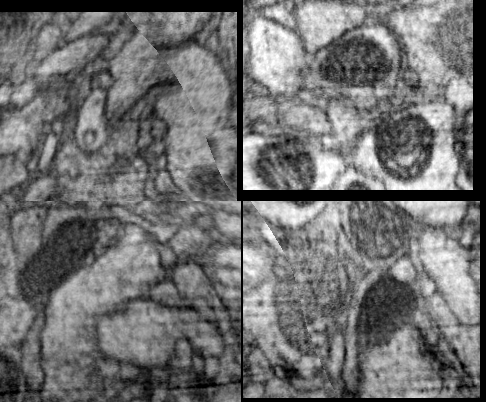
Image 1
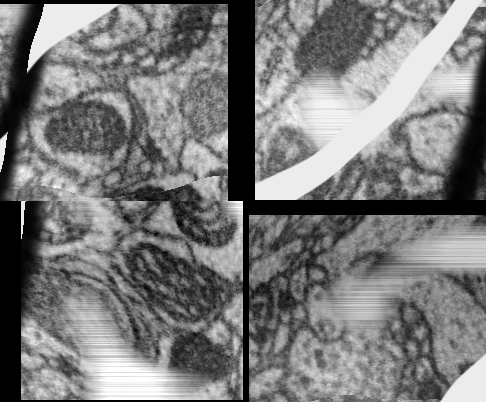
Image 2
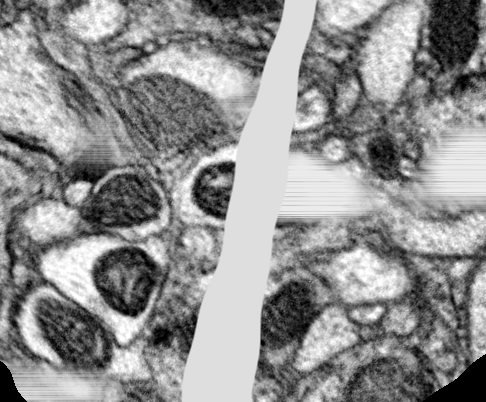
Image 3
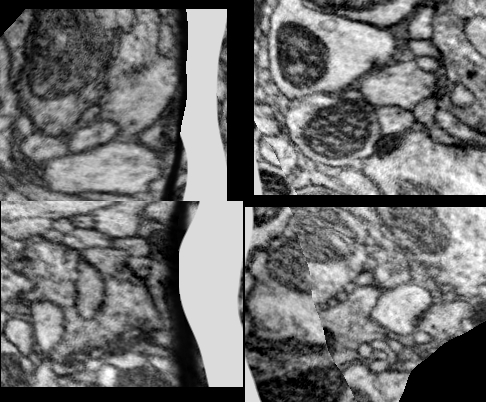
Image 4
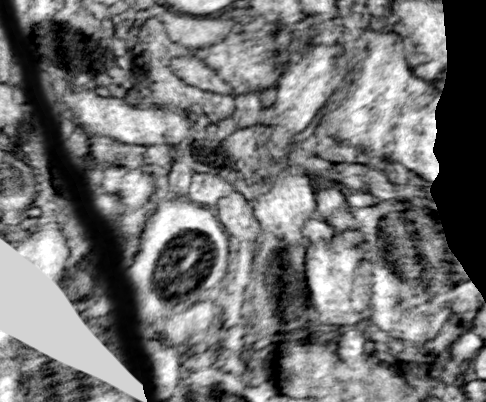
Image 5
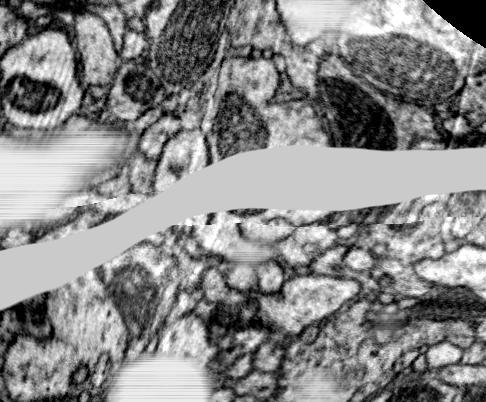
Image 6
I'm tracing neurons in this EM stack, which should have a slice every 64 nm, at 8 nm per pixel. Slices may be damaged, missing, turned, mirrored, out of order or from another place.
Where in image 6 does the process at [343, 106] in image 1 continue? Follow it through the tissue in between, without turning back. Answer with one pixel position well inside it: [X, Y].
[149, 145]

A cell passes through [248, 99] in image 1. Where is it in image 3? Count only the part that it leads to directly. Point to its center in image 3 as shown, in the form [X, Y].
[371, 222]

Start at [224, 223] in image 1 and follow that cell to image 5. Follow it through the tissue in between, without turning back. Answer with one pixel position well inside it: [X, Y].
[180, 176]

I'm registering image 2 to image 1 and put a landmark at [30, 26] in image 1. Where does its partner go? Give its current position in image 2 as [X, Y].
[256, 227]

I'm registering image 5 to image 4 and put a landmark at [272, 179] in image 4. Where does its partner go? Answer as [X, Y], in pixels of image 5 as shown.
[184, 292]

